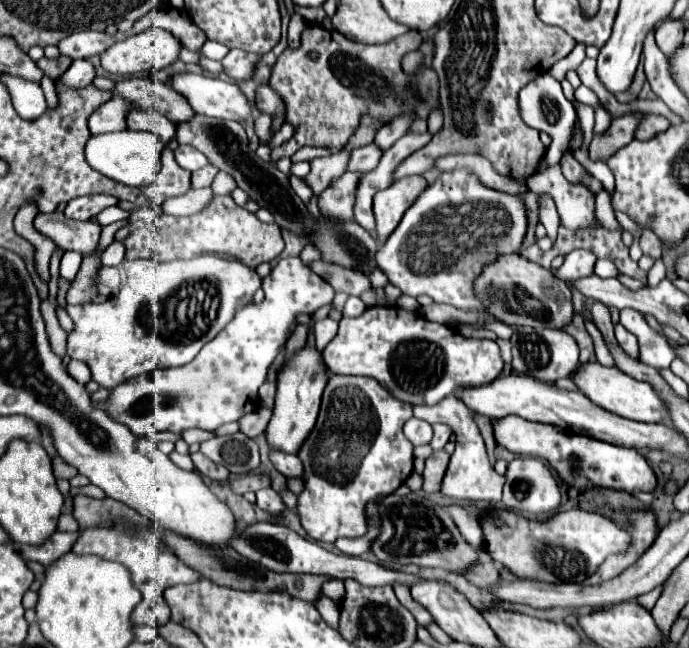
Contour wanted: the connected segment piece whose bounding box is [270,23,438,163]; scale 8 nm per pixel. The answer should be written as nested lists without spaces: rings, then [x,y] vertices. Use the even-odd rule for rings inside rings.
[[[308,23],[300,37],[300,47],[290,49],[286,47],[284,53],[278,57],[278,61],[272,67],[270,85],[284,97],[286,101],[286,121],[296,127],[292,139],[288,139],[284,145],[272,149],[270,161],[276,163],[282,157],[292,157],[300,147],[314,145],[314,147],[334,147],[340,149],[344,141],[352,135],[352,129],[356,129],[356,121],[364,113],[372,113],[374,117],[384,117],[384,123],[392,121],[402,111],[412,111],[416,117],[428,117],[430,111],[438,105],[438,77],[432,69],[422,69],[418,75],[406,75],[402,71],[402,55],[408,51],[418,49],[422,43],[422,37],[418,31],[408,31],[394,41],[380,43],[380,45],[364,45],[356,41],[348,41],[342,33],[324,29],[322,25]],[[310,53],[316,53],[312,59]]]

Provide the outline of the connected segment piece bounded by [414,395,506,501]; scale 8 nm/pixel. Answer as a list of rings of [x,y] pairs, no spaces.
[[[450,395],[436,405],[416,405],[414,415],[418,419],[432,423],[432,425],[444,423],[456,433],[456,451],[450,457],[450,465],[444,475],[444,485],[440,489],[440,493],[444,497],[448,497],[452,501],[460,501],[460,499],[500,501],[502,499],[502,487],[506,483],[506,475],[498,475],[494,471],[494,467],[490,465],[488,455],[486,455],[486,447],[484,447],[484,439],[472,419],[472,411],[462,401],[456,401],[456,397]]]

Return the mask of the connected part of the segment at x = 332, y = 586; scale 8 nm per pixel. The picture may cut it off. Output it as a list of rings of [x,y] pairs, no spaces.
[[[334,579],[334,581],[328,581],[328,585],[324,585],[322,593],[324,593],[324,595],[326,595],[328,599],[332,599],[332,601],[340,603],[340,601],[344,599],[344,595],[346,595],[346,591],[344,591],[344,583],[342,583],[340,579]]]

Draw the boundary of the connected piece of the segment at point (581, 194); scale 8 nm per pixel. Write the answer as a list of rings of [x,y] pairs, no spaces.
[[[556,167],[538,171],[528,179],[528,187],[534,191],[546,191],[552,195],[560,223],[566,229],[590,229],[594,225],[594,197],[586,185],[572,185],[564,179],[562,171]]]

